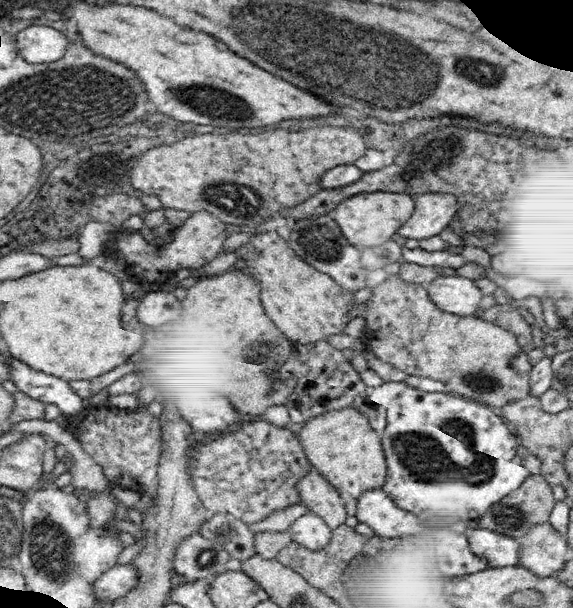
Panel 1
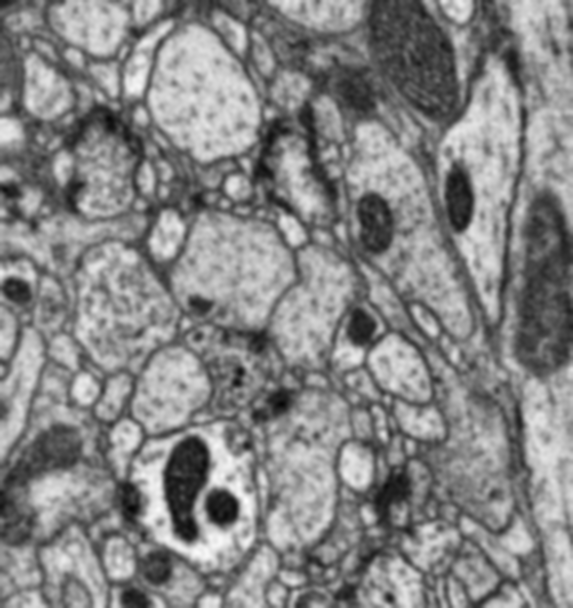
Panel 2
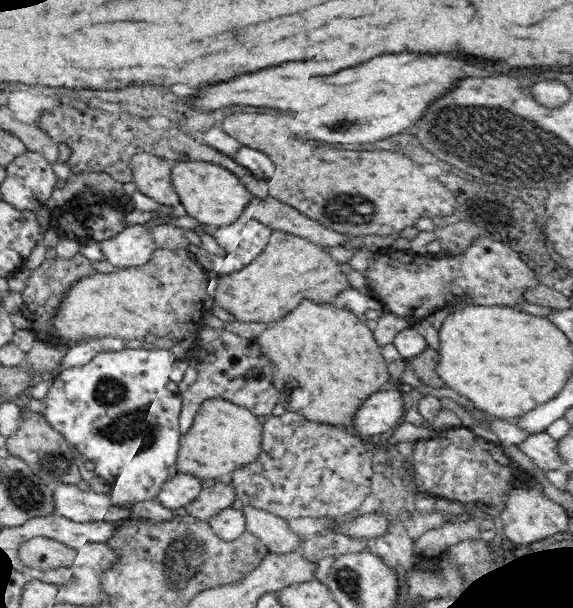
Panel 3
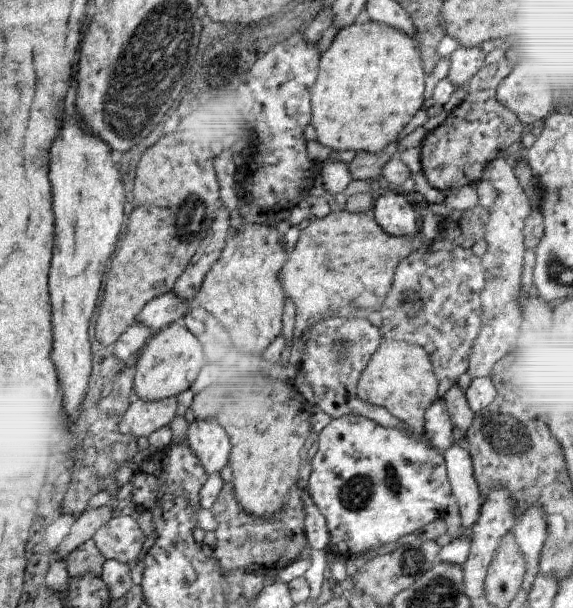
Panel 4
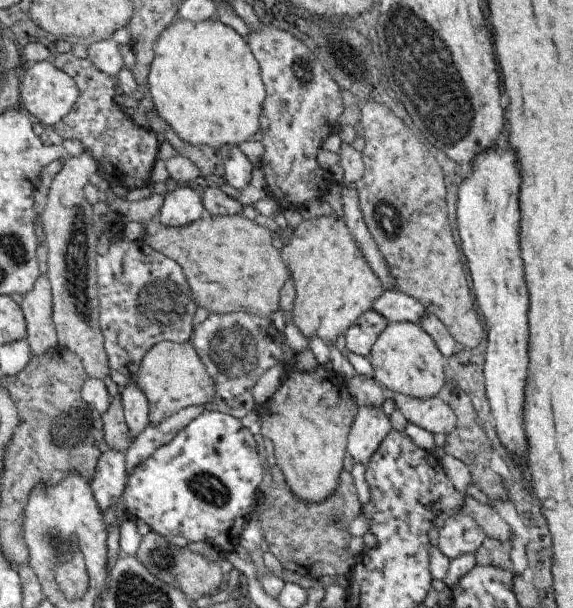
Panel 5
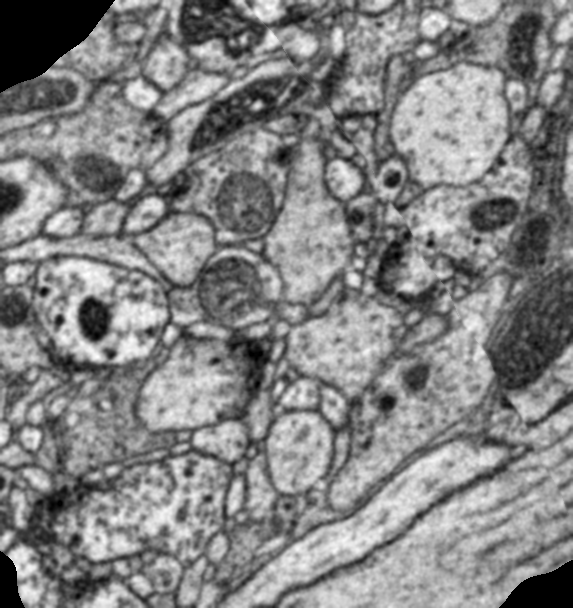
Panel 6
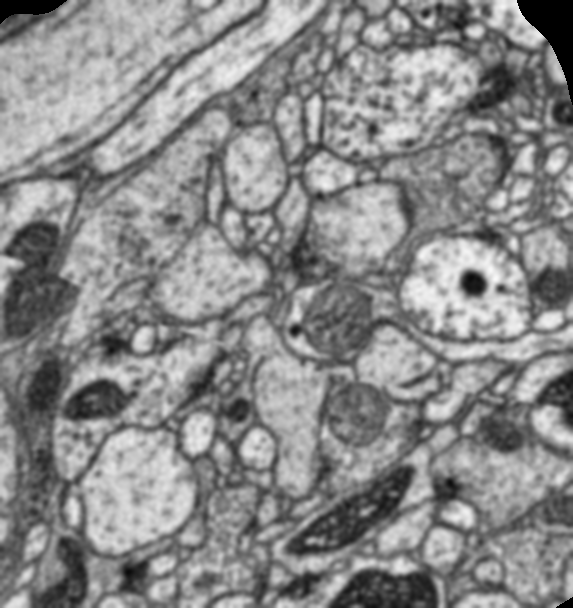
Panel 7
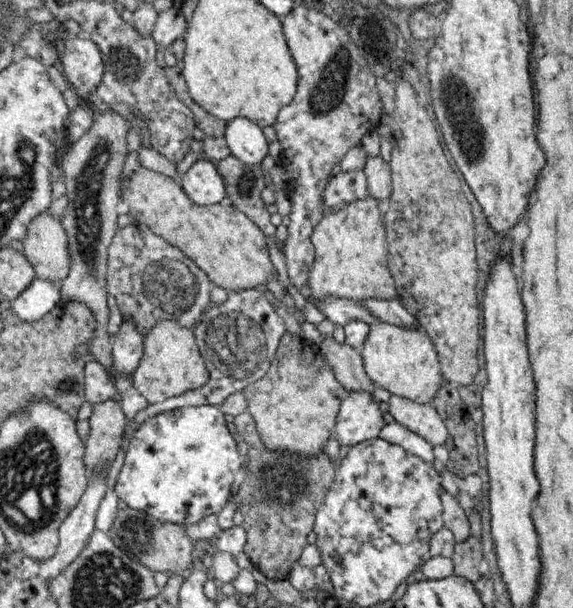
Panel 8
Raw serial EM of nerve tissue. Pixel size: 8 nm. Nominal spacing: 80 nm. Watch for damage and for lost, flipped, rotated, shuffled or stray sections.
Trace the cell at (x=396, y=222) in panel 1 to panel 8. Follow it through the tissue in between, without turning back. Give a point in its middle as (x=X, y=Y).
(x=403, y=360)

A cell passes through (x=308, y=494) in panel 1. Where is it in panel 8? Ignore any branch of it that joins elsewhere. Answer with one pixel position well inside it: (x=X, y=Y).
(x=109, y=420)

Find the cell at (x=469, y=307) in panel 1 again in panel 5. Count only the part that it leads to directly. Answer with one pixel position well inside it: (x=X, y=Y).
(x=371, y=427)

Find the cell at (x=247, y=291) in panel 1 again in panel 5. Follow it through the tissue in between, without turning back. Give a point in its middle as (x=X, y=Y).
(x=230, y=261)

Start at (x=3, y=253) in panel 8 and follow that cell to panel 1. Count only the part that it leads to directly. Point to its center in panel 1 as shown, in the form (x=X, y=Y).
(x=235, y=592)

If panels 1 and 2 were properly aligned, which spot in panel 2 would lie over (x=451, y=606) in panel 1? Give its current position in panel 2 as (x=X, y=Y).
(x=52, y=545)

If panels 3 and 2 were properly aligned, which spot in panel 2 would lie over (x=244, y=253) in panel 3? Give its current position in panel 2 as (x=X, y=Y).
(x=353, y=330)

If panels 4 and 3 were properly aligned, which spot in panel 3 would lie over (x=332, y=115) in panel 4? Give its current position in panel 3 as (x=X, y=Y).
(x=475, y=328)

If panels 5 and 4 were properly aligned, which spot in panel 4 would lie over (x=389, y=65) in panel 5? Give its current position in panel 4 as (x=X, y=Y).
(x=183, y=65)

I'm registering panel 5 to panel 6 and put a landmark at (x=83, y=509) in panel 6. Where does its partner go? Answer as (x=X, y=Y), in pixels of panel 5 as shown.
(x=374, y=576)

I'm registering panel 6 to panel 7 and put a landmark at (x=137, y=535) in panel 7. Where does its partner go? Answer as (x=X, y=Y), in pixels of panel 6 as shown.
(x=459, y=78)

